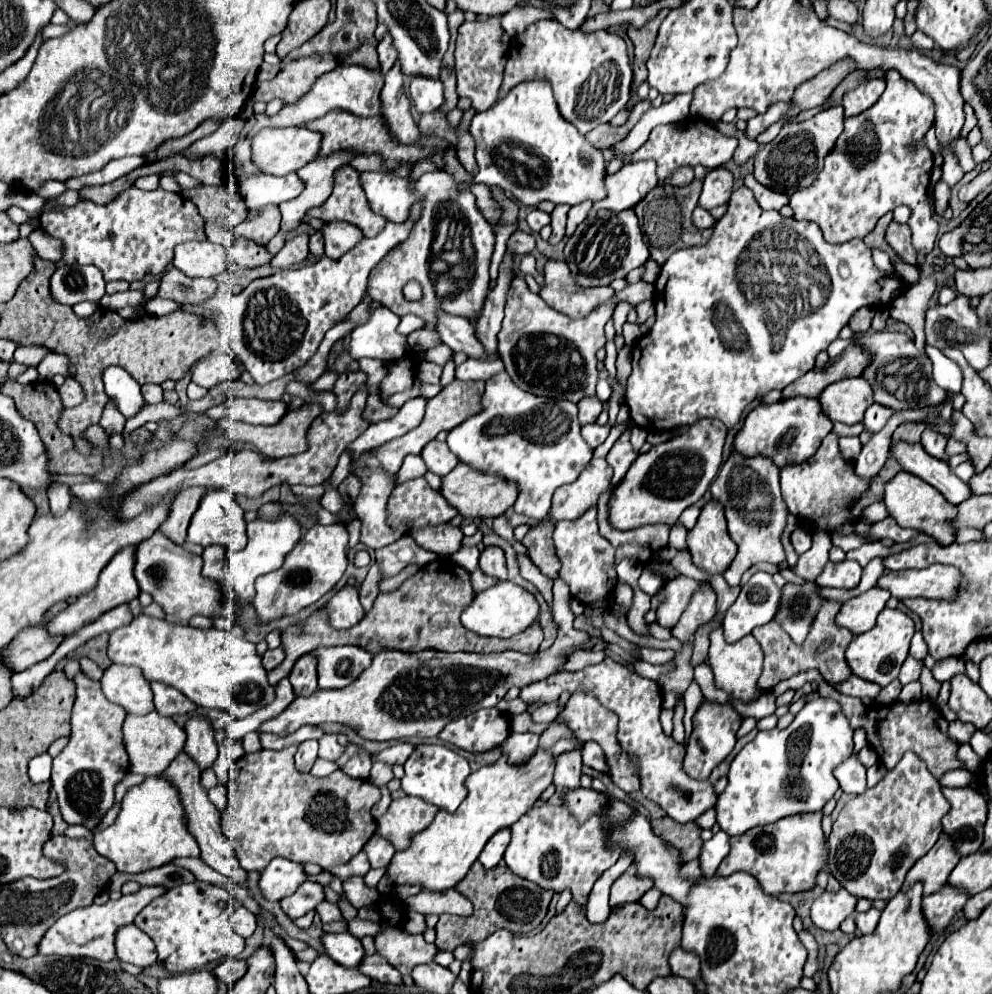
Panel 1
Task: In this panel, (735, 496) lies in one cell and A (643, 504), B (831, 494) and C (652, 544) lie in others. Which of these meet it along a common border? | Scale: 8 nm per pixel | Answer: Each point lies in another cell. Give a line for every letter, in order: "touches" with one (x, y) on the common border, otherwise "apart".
A: touches (715, 475)
B: touches (781, 493)
C: apart

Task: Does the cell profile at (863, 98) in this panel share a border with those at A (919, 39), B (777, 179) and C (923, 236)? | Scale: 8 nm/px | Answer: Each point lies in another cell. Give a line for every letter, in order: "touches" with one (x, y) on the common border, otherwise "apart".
A: apart
B: touches (842, 109)
C: touches (872, 104)

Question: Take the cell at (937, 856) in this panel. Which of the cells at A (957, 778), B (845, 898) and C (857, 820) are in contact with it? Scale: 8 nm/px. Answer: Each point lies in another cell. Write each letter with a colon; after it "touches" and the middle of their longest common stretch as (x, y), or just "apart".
A: apart
B: apart
C: touches (917, 860)

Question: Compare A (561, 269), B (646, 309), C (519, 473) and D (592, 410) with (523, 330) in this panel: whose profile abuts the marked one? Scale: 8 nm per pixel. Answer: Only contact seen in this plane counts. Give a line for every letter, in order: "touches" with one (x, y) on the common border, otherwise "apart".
A: touches (567, 314)
B: touches (643, 301)
C: touches (536, 394)
D: touches (585, 397)

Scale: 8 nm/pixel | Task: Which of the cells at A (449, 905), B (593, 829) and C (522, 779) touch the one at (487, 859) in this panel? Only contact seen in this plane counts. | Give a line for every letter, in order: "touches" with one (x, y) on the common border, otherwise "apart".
A: apart
B: touches (508, 843)
C: touches (490, 838)

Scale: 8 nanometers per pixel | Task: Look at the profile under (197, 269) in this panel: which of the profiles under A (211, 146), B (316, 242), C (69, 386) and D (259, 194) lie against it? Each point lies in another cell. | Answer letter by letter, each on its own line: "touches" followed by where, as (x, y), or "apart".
A: apart
B: apart
C: apart
D: apart

